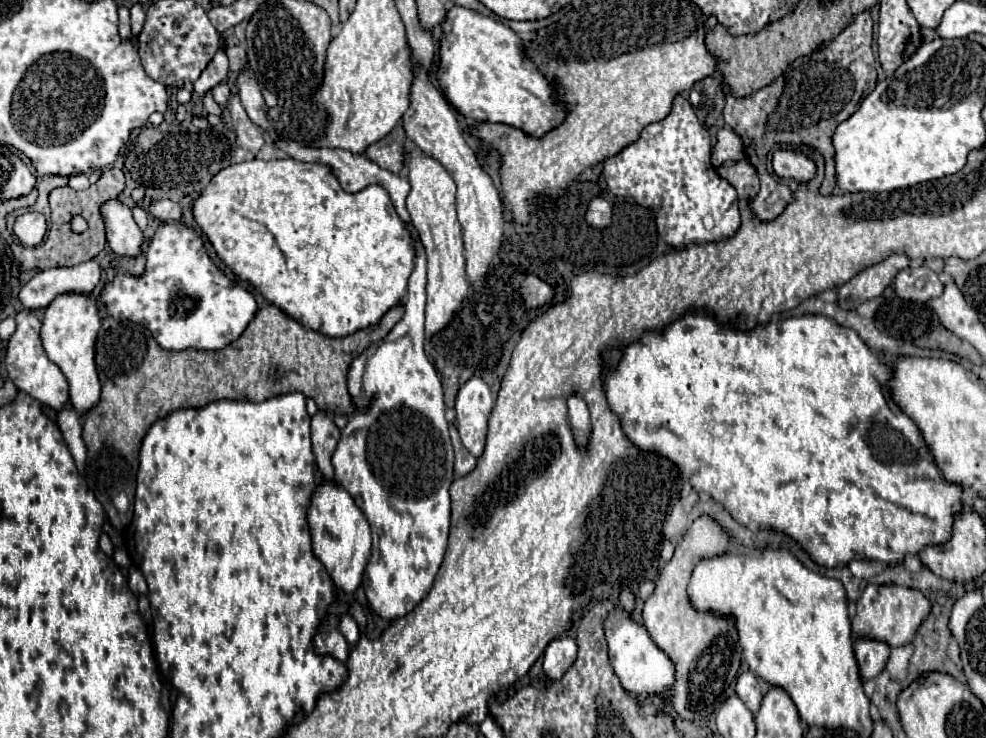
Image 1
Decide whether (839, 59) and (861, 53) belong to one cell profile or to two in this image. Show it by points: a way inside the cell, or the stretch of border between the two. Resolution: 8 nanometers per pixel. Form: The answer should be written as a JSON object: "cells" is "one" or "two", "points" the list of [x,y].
{"cells":"one","points":[[849,57]]}

